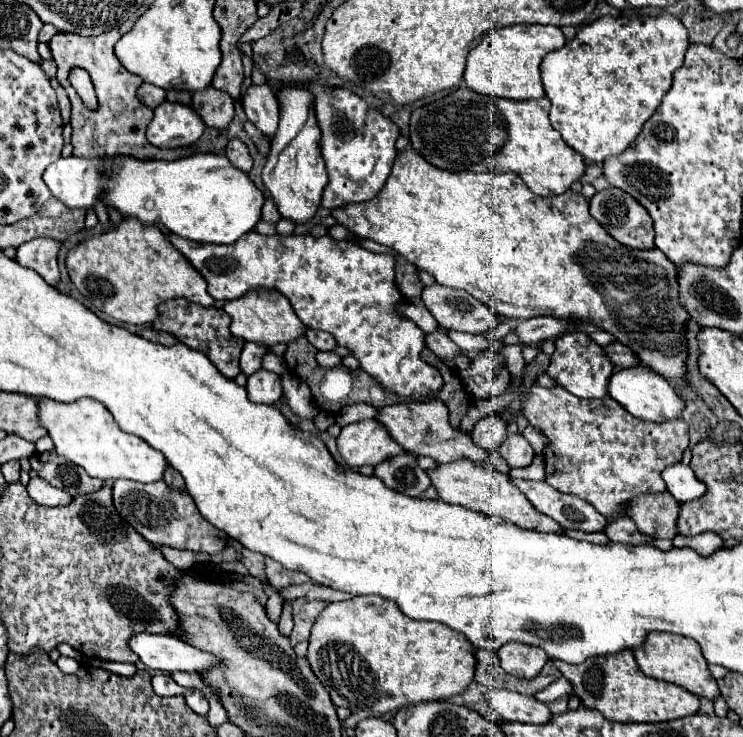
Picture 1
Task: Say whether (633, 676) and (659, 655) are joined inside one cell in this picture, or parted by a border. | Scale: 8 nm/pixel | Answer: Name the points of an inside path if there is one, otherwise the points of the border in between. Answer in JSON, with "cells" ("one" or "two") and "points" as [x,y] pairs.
{"cells":"two","points":[[633,649],[638,666],[648,676],[661,681],[664,680],[664,682],[671,682],[701,697]]}

